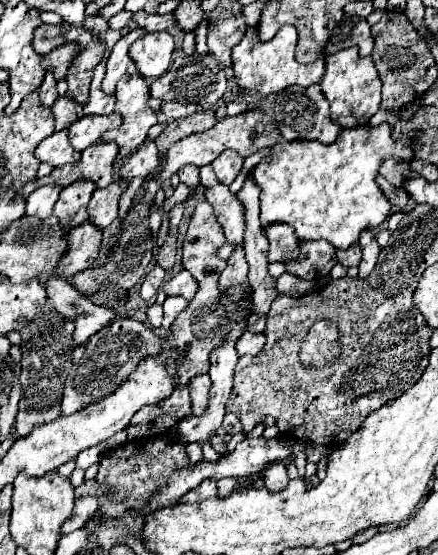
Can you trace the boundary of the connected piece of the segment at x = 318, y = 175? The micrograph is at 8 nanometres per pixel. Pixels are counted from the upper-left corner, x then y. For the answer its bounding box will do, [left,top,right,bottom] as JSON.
[251,122,421,250]

